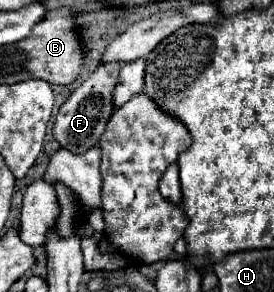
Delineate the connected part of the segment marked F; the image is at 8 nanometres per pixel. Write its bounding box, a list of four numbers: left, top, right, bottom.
[53,63,119,155]

